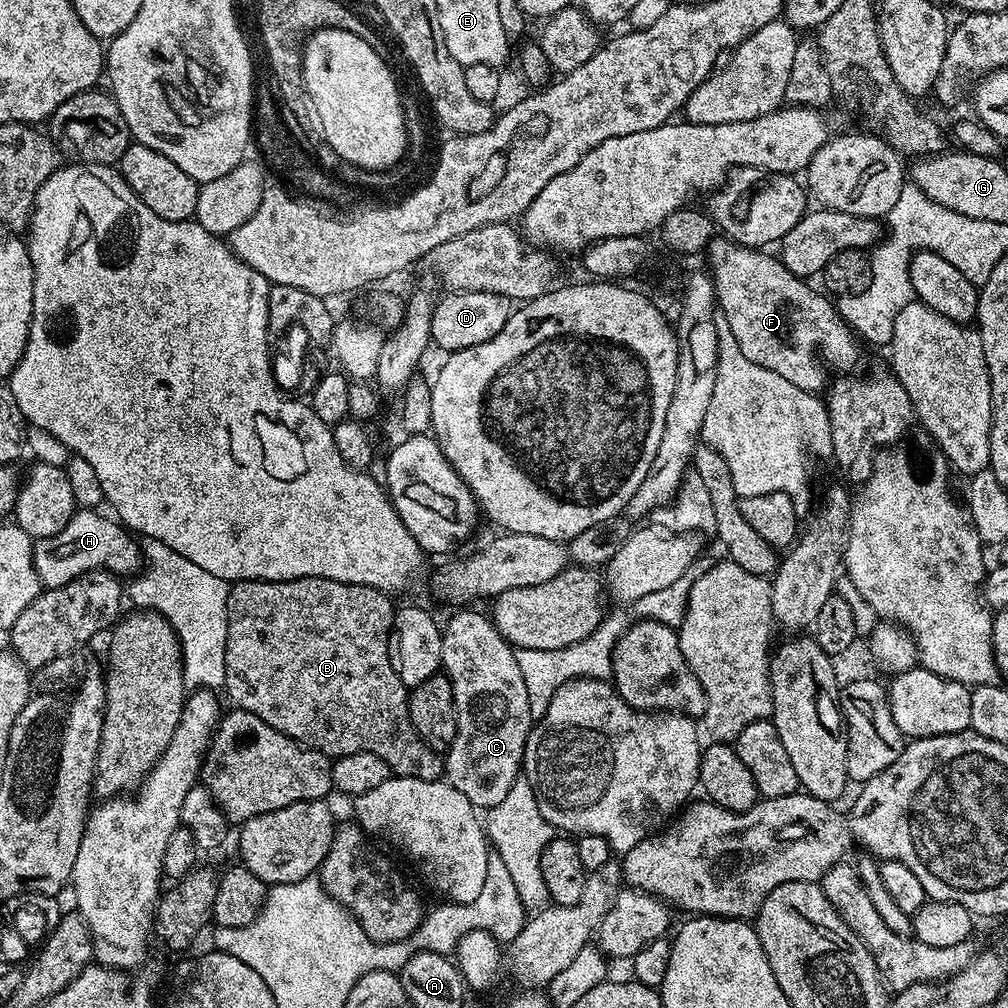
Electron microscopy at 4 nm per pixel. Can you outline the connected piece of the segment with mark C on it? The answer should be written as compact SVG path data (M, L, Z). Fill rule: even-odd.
M456 610L448 621L442 624L442 672L452 684L453 702L456 707L457 736L449 746L444 770L447 783L452 784L478 810L498 806L510 786L522 774L524 751L528 735L532 733L534 717L528 708L526 682L522 682L522 670L518 670L516 649L502 638L495 624L487 615L472 610Z

